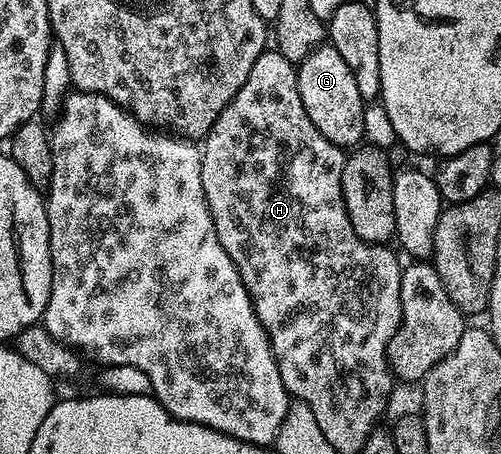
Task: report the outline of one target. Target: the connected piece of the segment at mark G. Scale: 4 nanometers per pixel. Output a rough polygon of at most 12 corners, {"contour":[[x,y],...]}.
{"contour":[[322,43],[296,66],[299,99],[331,143],[360,146],[367,103]]}

